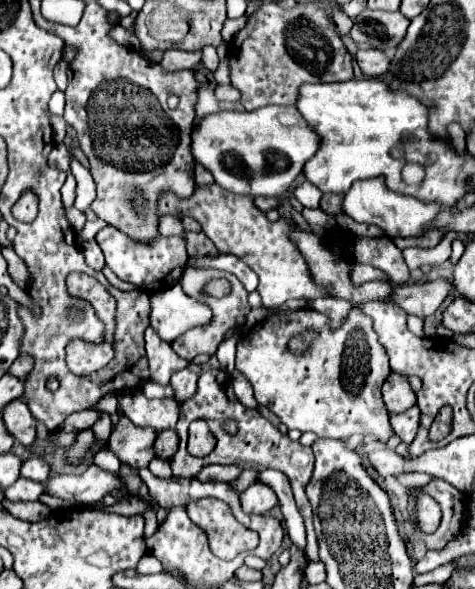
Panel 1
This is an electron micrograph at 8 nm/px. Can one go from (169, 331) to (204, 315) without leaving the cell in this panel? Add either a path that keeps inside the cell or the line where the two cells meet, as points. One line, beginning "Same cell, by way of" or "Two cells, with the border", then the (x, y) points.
Same cell, by way of (186, 322)

